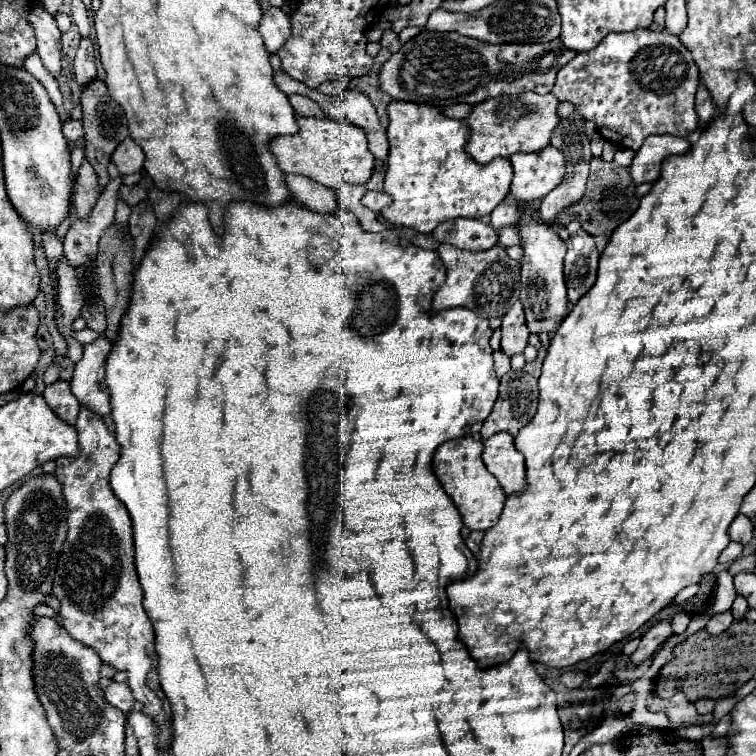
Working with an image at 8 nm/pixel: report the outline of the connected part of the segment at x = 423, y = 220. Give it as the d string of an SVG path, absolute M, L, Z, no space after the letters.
M392 100L388 104L388 168L384 178L384 192L392 196L392 206L380 212L390 224L430 234L440 222L452 218L482 218L488 216L506 196L512 182L512 164L508 158L496 158L494 164L478 164L468 156L464 146L470 140L470 128L462 120L448 118L440 108L414 102Z

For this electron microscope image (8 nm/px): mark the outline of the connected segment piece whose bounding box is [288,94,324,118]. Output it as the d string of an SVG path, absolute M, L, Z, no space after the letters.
M290 94L288 100L290 100L290 104L292 104L292 108L296 110L298 116L316 116L316 118L324 116L324 112L310 98L304 98L300 94Z

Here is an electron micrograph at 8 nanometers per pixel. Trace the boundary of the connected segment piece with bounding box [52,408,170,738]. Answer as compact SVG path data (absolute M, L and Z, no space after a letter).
M82 408L78 414L76 430L80 454L76 458L62 456L60 460L56 460L56 478L62 484L68 522L68 536L62 544L60 558L56 564L56 578L52 584L52 596L60 600L60 624L66 628L70 636L96 650L102 664L108 664L128 674L128 686L132 688L136 700L140 700L146 706L146 712L150 716L156 716L156 720L160 720L160 728L164 728L164 738L170 738L168 720L164 718L162 712L162 702L146 686L146 674L150 672L152 662L156 660L156 652L154 652L154 630L142 608L142 588L134 568L132 522L124 504L114 496L108 484L110 470L120 458L120 444L116 442L114 434L106 428L102 418L92 412L86 412L86 408Z

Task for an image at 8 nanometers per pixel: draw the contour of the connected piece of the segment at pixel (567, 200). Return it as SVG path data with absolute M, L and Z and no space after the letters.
M574 112L570 118L564 118L560 122L560 128L556 128L556 136L552 136L552 146L558 148L564 158L566 158L566 174L562 178L562 182L550 192L544 196L542 204L540 204L540 216L546 224L554 226L558 222L558 214L560 212L566 212L574 202L578 202L582 196L584 196L584 190L586 190L586 182L588 182L588 170L590 170L590 160L592 160L592 152L590 152L590 142L584 134L584 118Z

